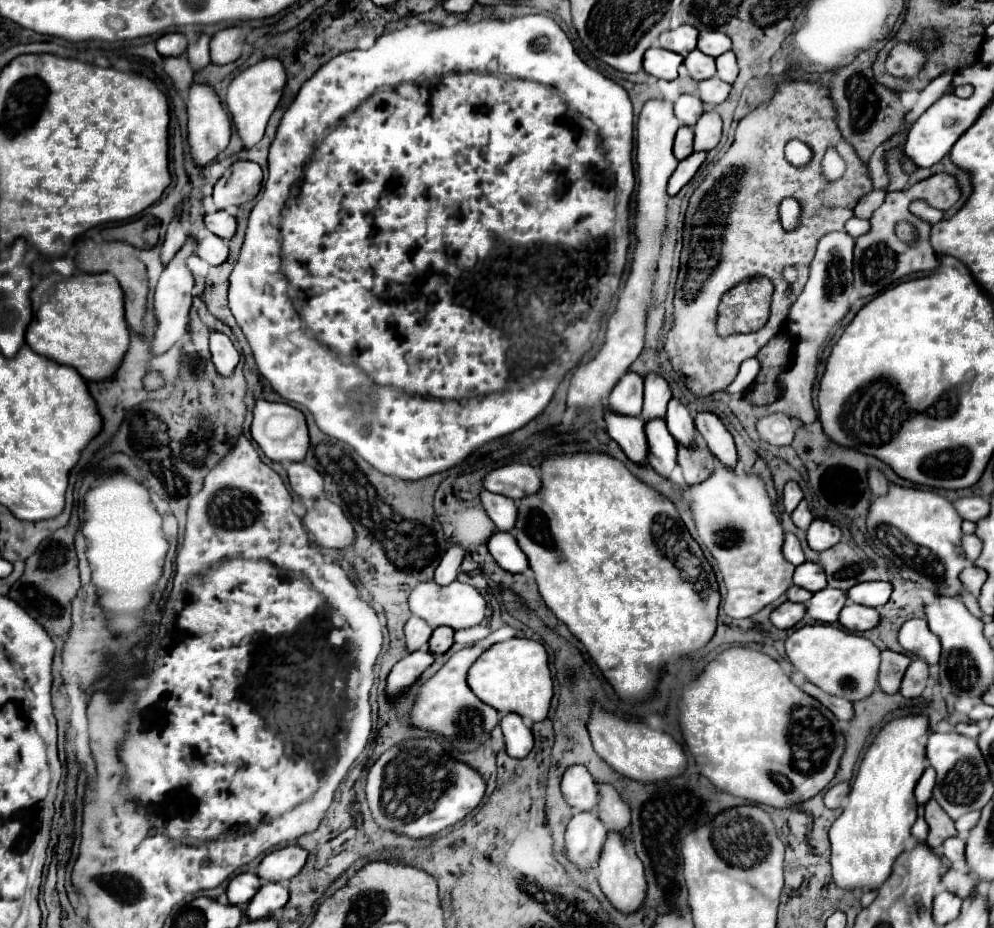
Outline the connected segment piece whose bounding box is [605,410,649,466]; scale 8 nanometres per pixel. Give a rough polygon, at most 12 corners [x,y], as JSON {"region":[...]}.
{"region":[[609,414],[609,436],[645,466],[649,442],[641,418]]}

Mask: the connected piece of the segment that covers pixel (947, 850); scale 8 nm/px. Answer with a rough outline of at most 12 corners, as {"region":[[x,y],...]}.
{"region":[[949,838],[945,854],[955,866],[965,868],[963,838]]}

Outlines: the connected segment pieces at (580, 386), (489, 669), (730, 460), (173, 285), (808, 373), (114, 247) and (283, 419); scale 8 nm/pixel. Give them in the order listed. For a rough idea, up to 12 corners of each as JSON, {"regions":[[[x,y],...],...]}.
{"regions":[[[669,100],[637,120],[637,250],[599,354],[567,408],[607,400],[643,348],[681,126]],[[537,640],[493,644],[467,682],[499,712],[543,722],[553,698]],[[715,414],[695,416],[699,434],[721,466],[737,468],[733,436]],[[197,238],[165,266],[155,290],[155,354],[187,332]],[[853,238],[817,244],[809,280],[785,320],[797,338],[783,396],[753,406],[817,420],[817,352],[853,302]],[[83,240],[75,264],[113,274],[125,290],[125,318],[145,338],[149,296],[139,250]],[[259,400],[251,436],[273,462],[303,462],[301,410]]]}

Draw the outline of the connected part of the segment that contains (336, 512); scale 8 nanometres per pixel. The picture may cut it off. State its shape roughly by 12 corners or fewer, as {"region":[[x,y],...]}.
{"region":[[327,498],[307,504],[305,526],[317,546],[343,550],[355,530]]}

